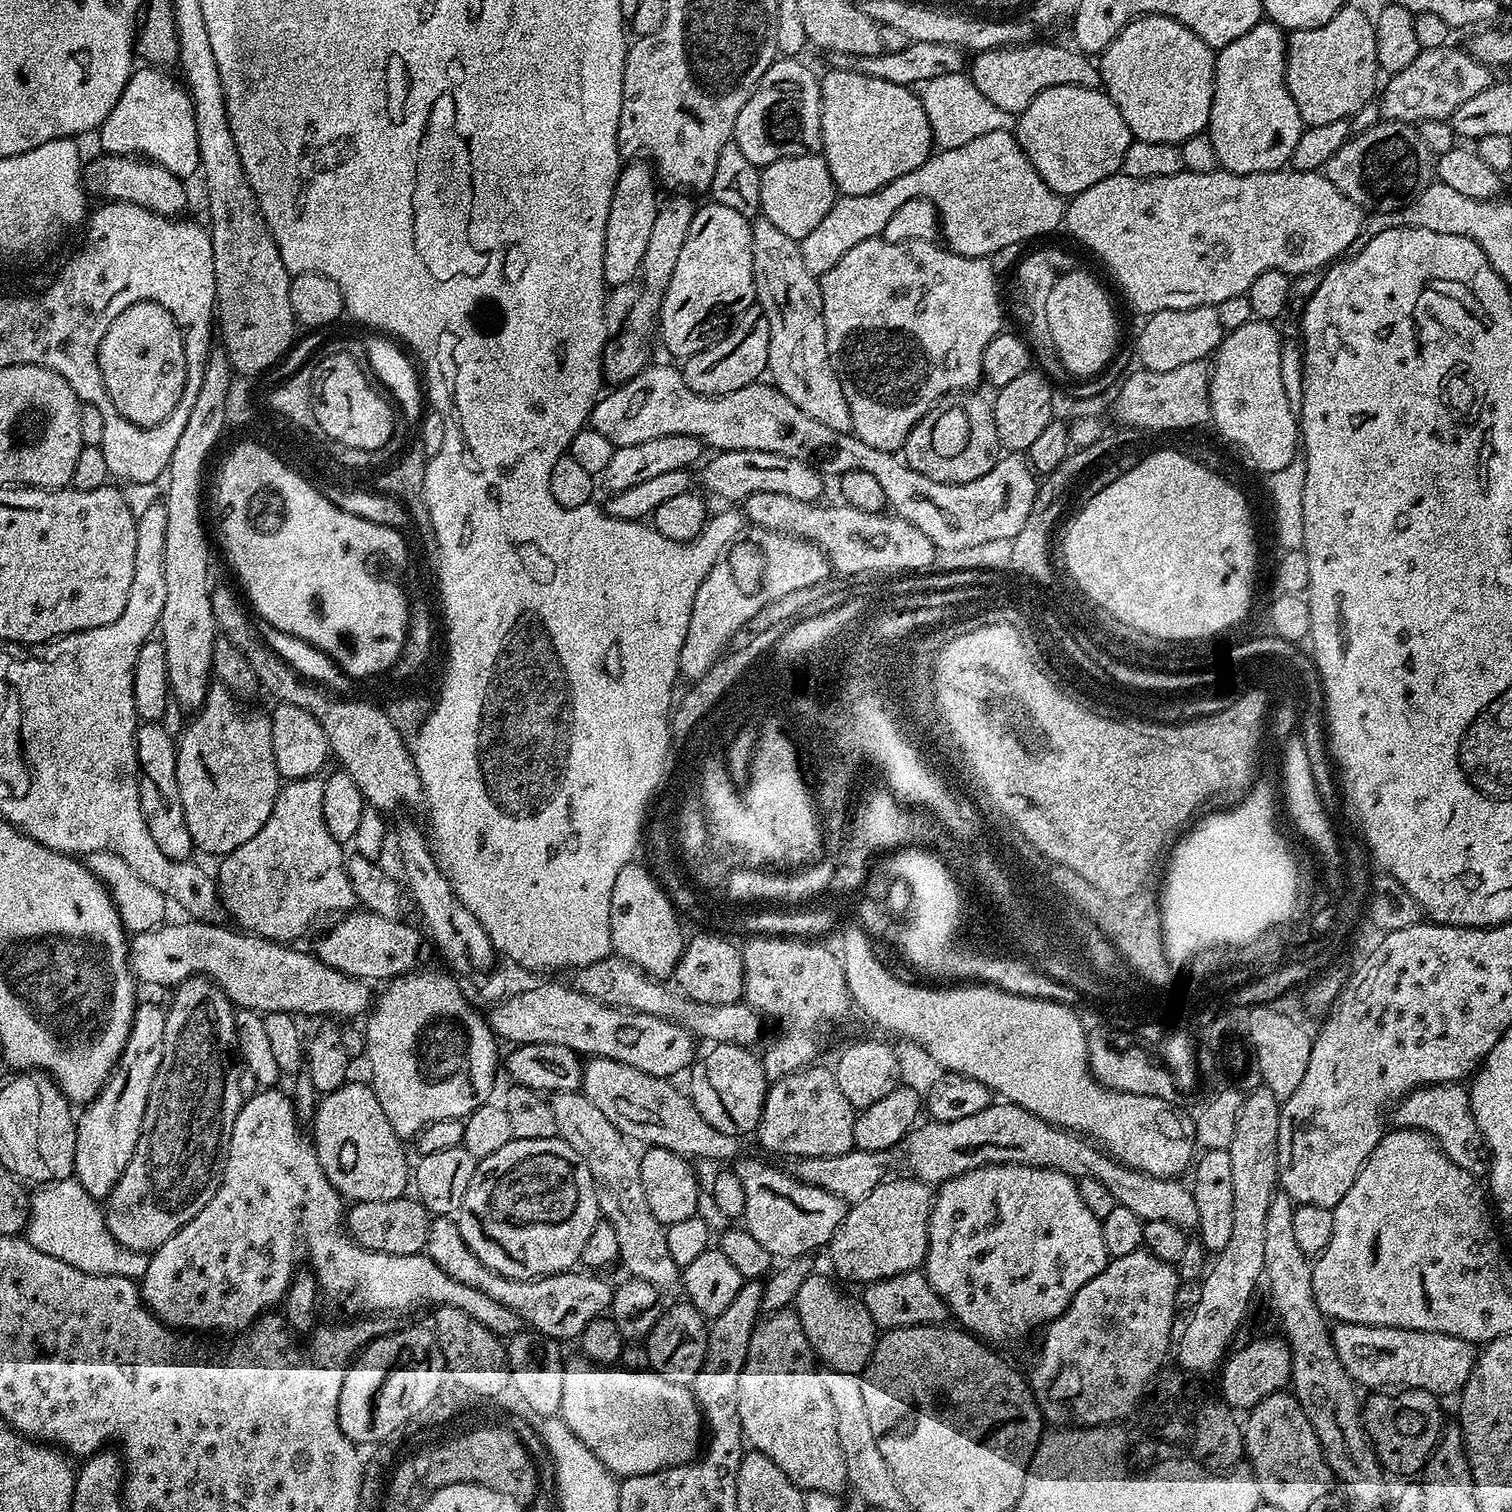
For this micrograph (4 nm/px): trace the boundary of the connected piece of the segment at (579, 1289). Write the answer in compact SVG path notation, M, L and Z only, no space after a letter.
M452 1218L432 1220L426 1254L442 1270L446 1270L446 1274L463 1284L482 1290L484 1294L490 1294L490 1298L514 1310L531 1331L550 1336L557 1342L575 1341L583 1334L590 1321L603 1317L612 1306L613 1285L608 1285L600 1274L569 1270L558 1272L555 1276L537 1276L534 1280L511 1280L499 1276L472 1253L470 1246L466 1246L460 1233L460 1225Z

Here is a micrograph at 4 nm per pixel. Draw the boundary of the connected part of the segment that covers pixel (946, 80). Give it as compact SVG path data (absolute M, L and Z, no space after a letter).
M967 73L954 75L939 75L927 81L920 94L923 108L926 110L927 120L930 122L933 143L942 150L957 149L966 142L972 142L983 134L996 130L1011 131L1015 127L1015 115L999 110L998 106L974 85Z

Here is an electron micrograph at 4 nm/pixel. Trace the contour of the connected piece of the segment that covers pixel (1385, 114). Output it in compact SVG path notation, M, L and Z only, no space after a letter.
M1446 43L1434 50L1422 48L1418 58L1414 58L1414 62L1410 62L1410 66L1406 66L1406 70L1398 70L1387 77L1388 85L1385 88L1383 85L1378 96L1380 115L1383 119L1415 125L1419 125L1425 120L1447 121L1458 110L1458 106L1462 106L1462 102L1474 98L1474 94L1482 94L1482 90L1486 90L1494 82L1493 69L1489 65L1476 59L1471 51L1464 49L1463 52L1460 48L1452 47L1451 43Z

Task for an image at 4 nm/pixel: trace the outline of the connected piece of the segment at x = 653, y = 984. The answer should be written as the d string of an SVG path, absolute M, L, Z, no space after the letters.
M615 954L602 958L585 968L575 969L574 987L580 992L585 992L590 998L600 1000L603 1004L609 1004L615 1008L629 1008L632 1012L646 1012L672 1020L681 1024L693 1037L701 1041L712 1040L713 1045L737 1044L743 1048L759 1045L761 1013L757 1012L747 1002L735 1004L703 1004L697 1000L691 1000L683 992L675 987L667 988L667 983L653 978L643 972L634 962Z

